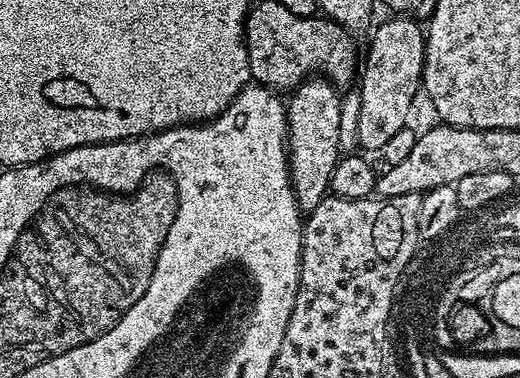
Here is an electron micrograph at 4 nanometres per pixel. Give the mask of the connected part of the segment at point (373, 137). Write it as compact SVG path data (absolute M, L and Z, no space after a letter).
M388 18L392 19L386 20L368 43L368 56L365 59L363 56L362 74L358 79L360 108L356 142L361 148L365 147L365 152L383 152L386 141L390 141L398 129L409 126L408 114L412 111L412 102L422 91L425 28L415 19Z

